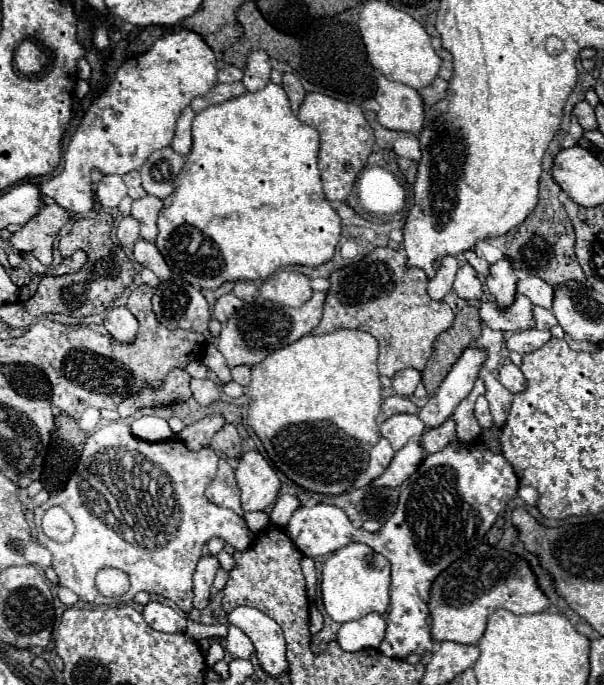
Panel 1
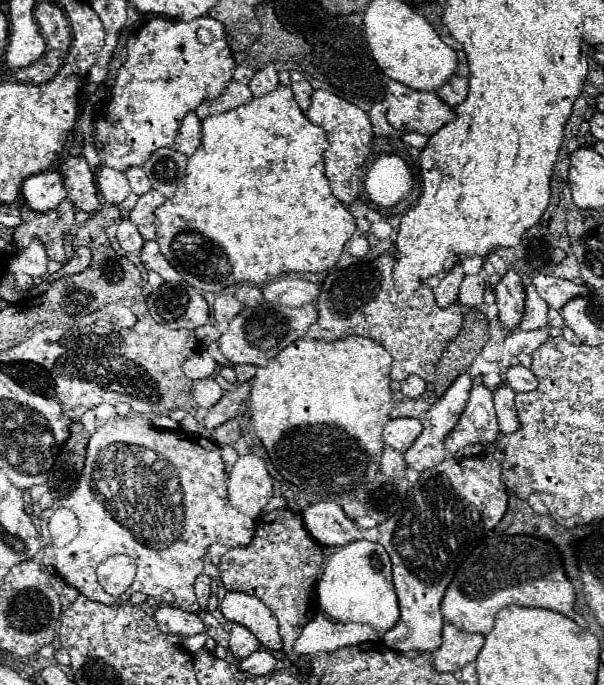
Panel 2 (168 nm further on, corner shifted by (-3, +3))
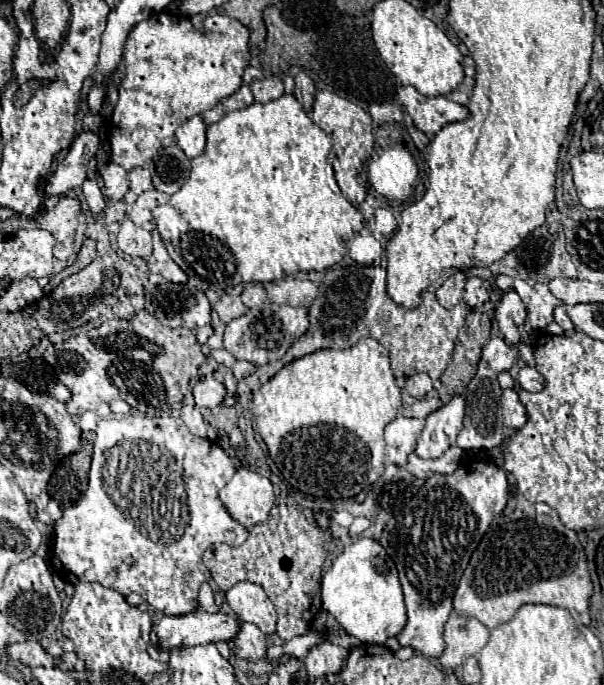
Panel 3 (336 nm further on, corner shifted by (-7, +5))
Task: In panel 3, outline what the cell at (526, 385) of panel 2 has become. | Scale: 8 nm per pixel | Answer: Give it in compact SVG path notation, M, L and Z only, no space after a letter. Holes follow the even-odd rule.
M521 368L519 372L519 384L523 390L529 390L529 392L541 392L543 386L545 386L545 378L543 374L539 374L535 368Z

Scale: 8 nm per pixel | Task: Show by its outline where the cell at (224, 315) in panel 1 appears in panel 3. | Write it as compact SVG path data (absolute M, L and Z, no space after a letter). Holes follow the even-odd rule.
M223 296L217 304L215 304L215 312L219 314L219 318L227 324L239 316L243 316L247 312L247 308L243 306L239 296Z

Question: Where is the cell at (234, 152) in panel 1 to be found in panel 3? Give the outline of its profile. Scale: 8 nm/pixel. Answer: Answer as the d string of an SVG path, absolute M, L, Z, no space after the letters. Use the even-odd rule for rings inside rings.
M271 76L271 78L257 80L257 82L251 84L251 92L255 96L255 102L249 108L233 110L233 112L225 114L225 118L221 118L219 122L207 126L207 146L205 146L205 152L201 156L191 160L191 176L181 186L181 190L175 192L169 198L167 204L157 206L153 210L153 218L157 222L157 230L159 230L159 234L161 234L163 242L165 242L167 252L179 264L179 268L187 274L189 284L203 290L203 292L207 292L207 290L227 290L227 288L237 286L241 282L273 282L273 280L279 280L279 278L283 278L287 274L297 274L301 270L305 270L305 272L309 272L309 270L323 272L323 270L331 268L333 264L341 262L341 258L347 254L347 250L345 250L347 240L365 226L365 218L361 216L361 212L351 202L347 202L343 198L343 194L341 194L335 180L335 168L332 168L335 154L331 152L331 138L319 126L313 124L313 120L305 114L303 106L299 106L299 102L297 102L297 98L293 94L283 96L281 78Z

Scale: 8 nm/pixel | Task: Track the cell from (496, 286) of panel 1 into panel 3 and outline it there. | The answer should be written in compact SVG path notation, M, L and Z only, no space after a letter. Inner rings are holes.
M515 290L507 292L499 302L499 306L495 308L495 320L509 346L517 346L521 342L525 334L525 318L527 318L527 310L519 294Z

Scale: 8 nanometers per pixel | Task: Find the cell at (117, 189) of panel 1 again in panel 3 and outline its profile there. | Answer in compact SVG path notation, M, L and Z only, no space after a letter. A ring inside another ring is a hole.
M107 164L107 168L101 172L101 178L105 184L105 194L113 202L121 200L129 190L129 174L117 164Z

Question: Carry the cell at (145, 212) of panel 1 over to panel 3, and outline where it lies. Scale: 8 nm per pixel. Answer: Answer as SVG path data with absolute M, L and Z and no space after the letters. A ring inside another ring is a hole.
M147 190L147 192L143 192L143 194L135 200L129 218L131 218L137 226L141 226L141 228L145 228L145 230L153 230L153 228L155 228L155 220L153 220L153 216L151 216L151 210L153 210L155 206L161 206L161 204L167 202L167 200L169 200L167 194L163 194L163 192L159 192L159 190Z

